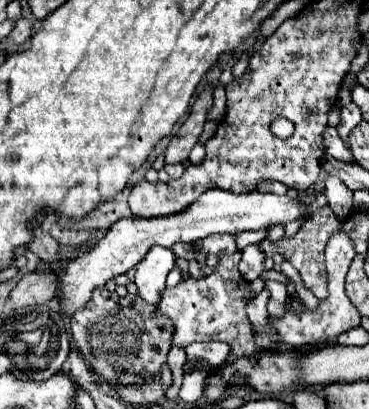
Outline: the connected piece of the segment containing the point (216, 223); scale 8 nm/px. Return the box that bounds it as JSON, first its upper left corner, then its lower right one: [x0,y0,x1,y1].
[59,189,307,317]

